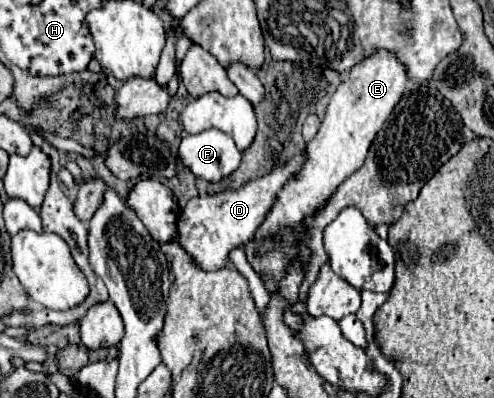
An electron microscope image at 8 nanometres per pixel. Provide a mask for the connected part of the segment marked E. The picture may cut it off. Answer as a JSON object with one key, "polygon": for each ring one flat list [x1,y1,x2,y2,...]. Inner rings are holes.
{"polygon":[[377,48,371,56,355,64,355,68,351,68,343,76,341,86,333,94,317,136,307,144,307,162,303,170,285,184,275,206,271,208,255,236,277,238,279,230,283,228,299,228,303,218,311,216,327,202,335,188,363,166,375,134,391,116,407,84,409,76,405,64,399,60,397,52,391,52,387,48]]}

